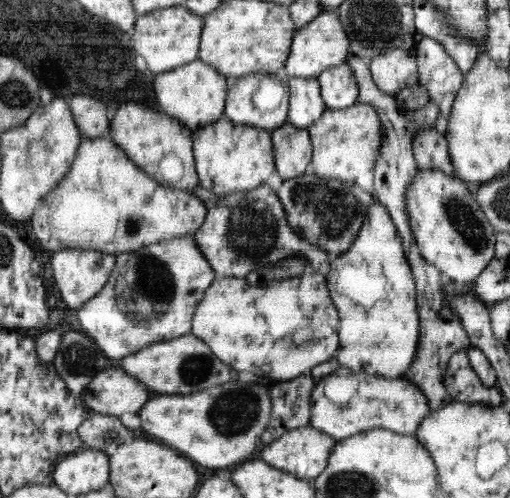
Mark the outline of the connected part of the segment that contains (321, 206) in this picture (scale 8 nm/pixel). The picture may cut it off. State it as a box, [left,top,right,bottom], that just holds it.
[277,166,375,257]

